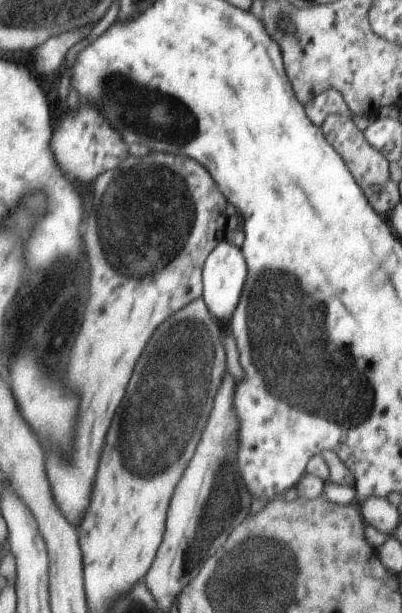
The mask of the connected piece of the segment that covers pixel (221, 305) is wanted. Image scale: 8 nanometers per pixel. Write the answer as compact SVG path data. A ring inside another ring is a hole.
M223 241L218 245L214 252L210 254L209 260L206 261L205 268L202 272L203 286L202 299L209 307L211 314L219 320L229 320L231 314L235 312L245 280L247 280L247 264L241 254L241 247L235 246L234 243Z

